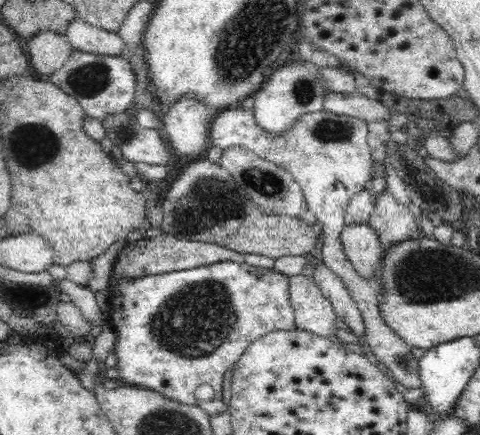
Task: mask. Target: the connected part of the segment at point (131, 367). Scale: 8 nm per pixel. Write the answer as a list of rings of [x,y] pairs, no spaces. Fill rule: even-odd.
[[[235,261],[140,278],[117,278],[112,271],[103,306],[108,323],[116,333],[119,376],[130,385],[156,391],[185,405],[202,407],[210,416],[224,413],[224,374],[232,370],[244,351],[264,334],[296,328],[289,278],[273,268],[257,268]],[[203,384],[209,384],[214,393],[208,402],[200,401],[196,395],[196,389]]]

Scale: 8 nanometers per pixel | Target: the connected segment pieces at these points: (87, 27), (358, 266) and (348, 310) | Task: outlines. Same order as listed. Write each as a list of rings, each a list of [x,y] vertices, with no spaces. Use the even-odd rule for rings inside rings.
[[[77,17],[66,27],[65,35],[72,48],[99,56],[119,56],[126,54],[125,43],[117,32],[99,29]]]
[[[368,222],[345,224],[340,233],[346,259],[357,274],[367,281],[373,279],[379,270],[379,261],[383,254],[378,235]]]
[[[323,263],[318,264],[312,271],[314,283],[321,293],[331,302],[337,316],[348,324],[355,336],[362,339],[364,335],[364,321],[356,302],[351,299],[346,285]]]

